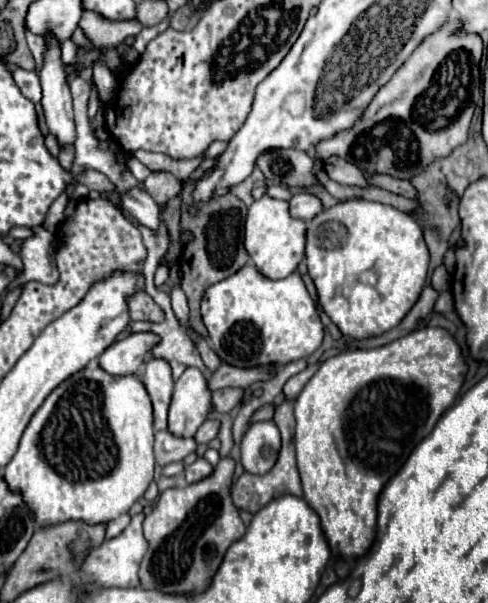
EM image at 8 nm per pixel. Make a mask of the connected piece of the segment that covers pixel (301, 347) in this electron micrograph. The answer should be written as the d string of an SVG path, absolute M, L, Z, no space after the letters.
M246 264L234 276L212 284L202 300L202 320L208 328L214 352L232 366L252 368L288 364L308 358L324 336L324 326L300 274L270 280L254 264Z

